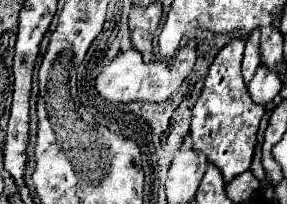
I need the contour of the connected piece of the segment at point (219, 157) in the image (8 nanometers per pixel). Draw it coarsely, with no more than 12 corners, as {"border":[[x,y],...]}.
{"border":[[245,40],[213,60],[193,106],[193,150],[225,186],[249,170],[265,106],[241,76]]}

